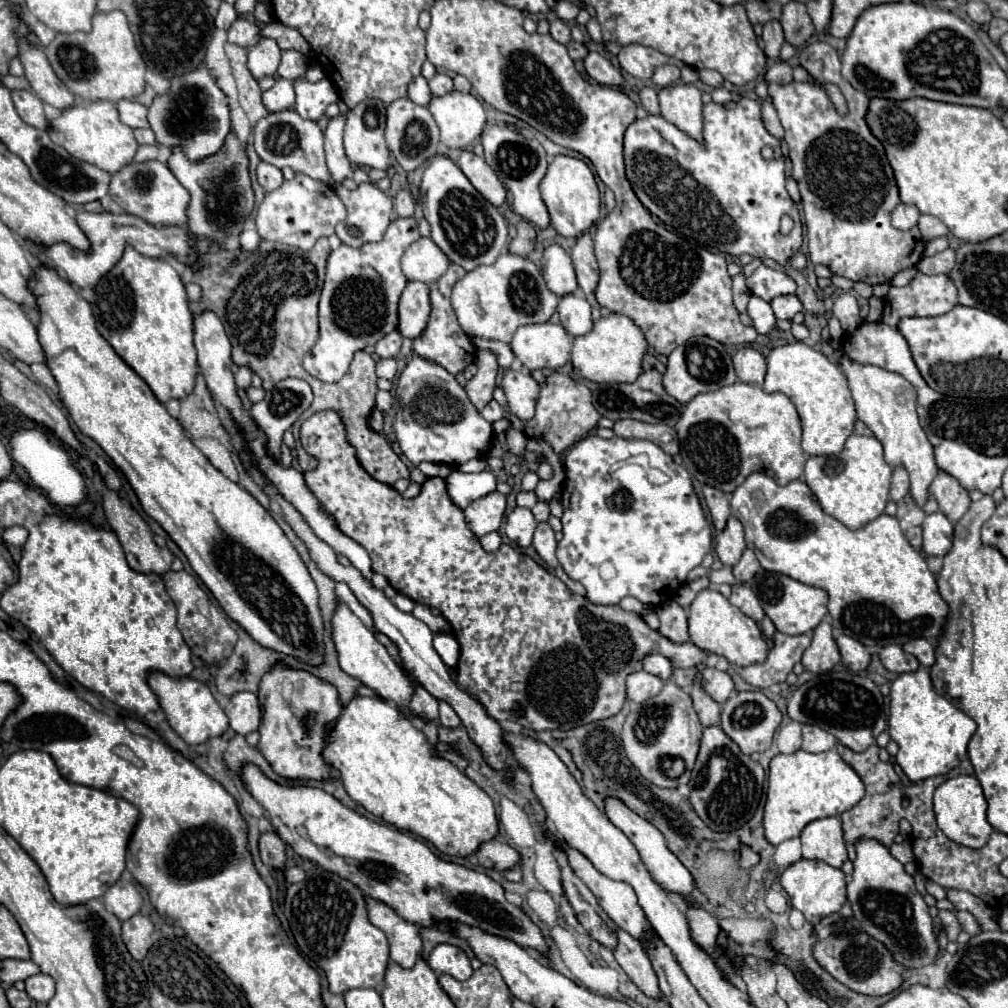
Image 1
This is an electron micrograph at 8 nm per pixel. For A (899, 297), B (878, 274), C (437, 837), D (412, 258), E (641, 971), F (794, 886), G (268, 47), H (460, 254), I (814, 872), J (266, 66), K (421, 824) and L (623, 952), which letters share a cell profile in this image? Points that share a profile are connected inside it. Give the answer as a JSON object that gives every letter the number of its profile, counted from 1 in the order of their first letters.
{"A":1,"B":2,"C":3,"D":4,"E":5,"F":6,"G":7,"H":8,"I":6,"J":7,"K":3,"L":5}

